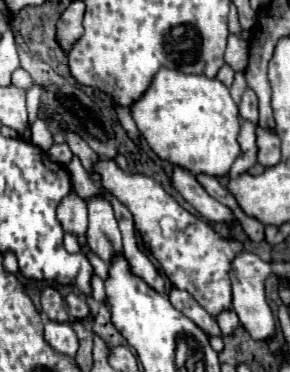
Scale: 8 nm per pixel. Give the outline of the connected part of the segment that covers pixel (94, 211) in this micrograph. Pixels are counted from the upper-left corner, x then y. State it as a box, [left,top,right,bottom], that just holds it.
[86,200,122,262]

